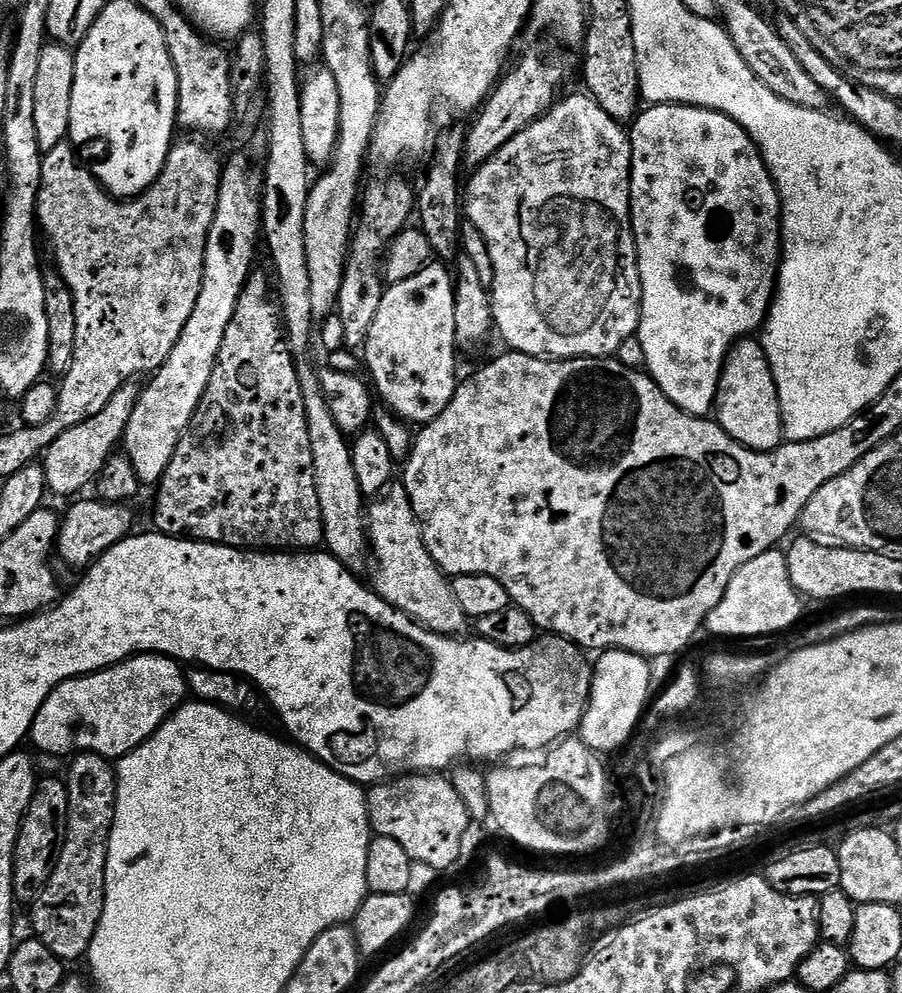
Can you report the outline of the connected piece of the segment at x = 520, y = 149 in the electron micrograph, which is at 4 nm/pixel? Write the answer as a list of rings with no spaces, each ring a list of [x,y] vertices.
[[[587,94],[581,96],[565,95],[559,102],[553,104],[546,115],[540,116],[530,126],[526,126],[526,130],[522,130],[514,138],[510,138],[510,142],[506,142],[506,146],[502,146],[502,150],[498,150],[498,154],[494,154],[482,165],[481,168],[475,169],[471,173],[472,181],[466,184],[466,220],[467,223],[473,224],[482,234],[482,238],[486,238],[488,249],[490,250],[490,258],[494,262],[494,282],[490,289],[492,297],[492,323],[495,331],[500,332],[500,336],[505,340],[507,347],[514,352],[522,354],[530,354],[531,356],[539,356],[541,358],[551,358],[553,360],[573,360],[579,356],[589,356],[590,358],[615,357],[618,346],[622,346],[622,342],[626,342],[626,338],[637,335],[640,326],[640,299],[642,298],[642,286],[640,285],[640,267],[636,261],[636,239],[632,233],[632,199],[630,198],[630,182],[632,181],[632,141],[629,133],[626,131],[625,125],[619,120],[610,118],[610,114],[606,114],[606,110],[602,110],[602,106],[598,106],[598,102],[594,102],[592,97]]]

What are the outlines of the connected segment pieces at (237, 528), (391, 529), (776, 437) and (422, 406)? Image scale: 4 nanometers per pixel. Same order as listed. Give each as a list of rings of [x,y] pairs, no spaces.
[[[259,274],[248,277],[246,286],[238,298],[234,318],[230,318],[230,326],[226,326],[226,338],[222,338],[222,350],[218,350],[214,374],[210,374],[206,394],[202,394],[202,402],[198,402],[198,410],[190,426],[182,434],[178,450],[174,450],[174,458],[170,458],[170,466],[164,472],[155,492],[154,528],[164,536],[203,540],[205,544],[225,544],[227,548],[245,550],[316,550],[324,544],[324,523],[318,502],[318,486],[314,482],[314,454],[310,454],[310,430],[306,426],[306,406],[302,402],[302,386],[298,382],[296,362],[292,359],[292,349],[288,346],[286,332],[282,327],[281,313],[274,303],[273,293],[272,296],[268,293],[266,277]]]
[[[393,483],[373,504],[376,505],[373,508],[371,505],[366,512],[366,531],[371,555],[376,555],[375,592],[387,604],[392,604],[398,611],[406,613],[409,618],[419,622],[423,628],[443,636],[459,637],[463,633],[460,631],[467,624],[469,627],[470,617],[464,613],[462,606],[458,606],[458,598],[454,598],[451,579],[436,565],[434,558],[430,558],[430,550],[420,529],[420,519],[414,514],[414,506],[406,494],[403,483]]]
[[[759,339],[737,340],[729,348],[724,368],[720,372],[720,389],[716,391],[714,416],[726,434],[730,434],[730,438],[756,452],[773,452],[785,439],[774,374]]]
[[[433,262],[424,267],[414,278],[406,278],[406,282],[388,284],[384,290],[382,303],[378,306],[378,314],[374,318],[374,326],[370,326],[368,340],[362,349],[362,364],[368,367],[372,375],[371,383],[377,397],[385,400],[387,407],[412,426],[423,426],[434,422],[446,406],[450,406],[450,398],[454,398],[458,375],[456,376],[456,331],[454,330],[454,298],[456,285],[451,271],[440,262]]]

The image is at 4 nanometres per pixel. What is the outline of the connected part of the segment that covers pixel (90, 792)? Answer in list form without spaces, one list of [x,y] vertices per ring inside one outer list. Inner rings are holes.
[[[93,752],[71,757],[68,768],[68,821],[66,842],[50,882],[30,905],[35,939],[41,940],[58,959],[65,962],[85,959],[98,930],[104,909],[104,883],[110,830],[116,813],[116,769],[113,761]]]

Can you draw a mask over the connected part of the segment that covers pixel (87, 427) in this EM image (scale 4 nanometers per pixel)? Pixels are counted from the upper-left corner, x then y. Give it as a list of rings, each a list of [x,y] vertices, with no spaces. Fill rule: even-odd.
[[[139,383],[124,384],[122,390],[118,390],[118,394],[110,398],[110,402],[106,402],[105,408],[99,414],[94,414],[94,418],[86,418],[86,422],[66,430],[49,446],[42,457],[42,467],[48,491],[53,497],[55,495],[75,497],[80,494],[75,492],[82,491],[87,484],[89,487],[95,481],[108,457],[117,451],[118,445],[123,441],[124,431],[130,422],[130,414],[141,391]]]

